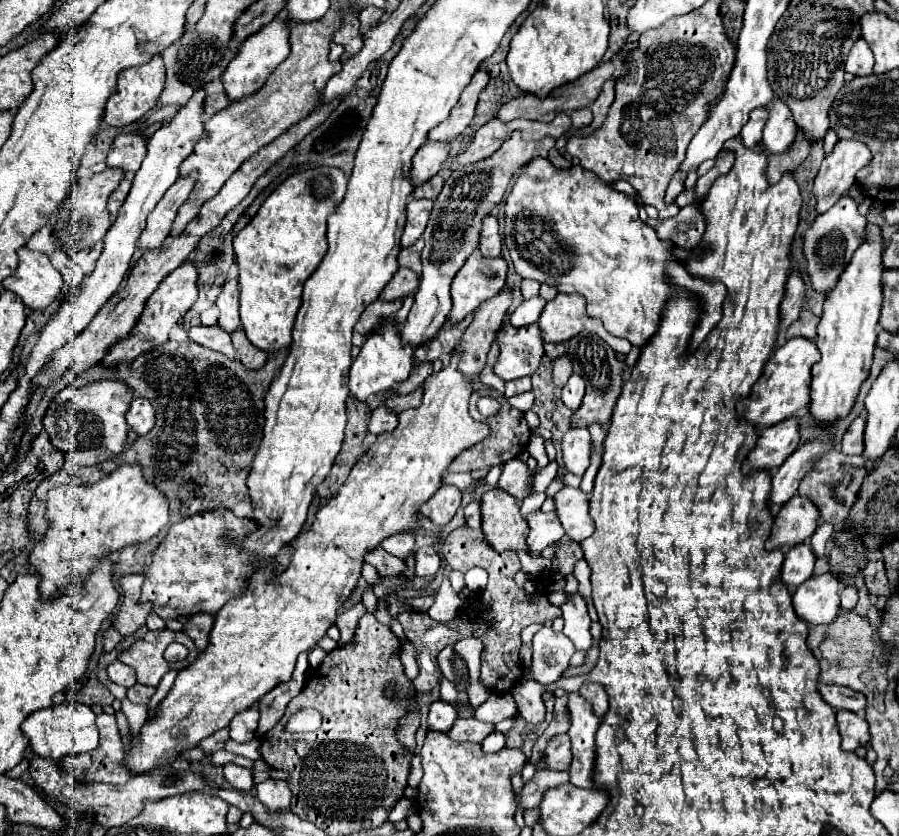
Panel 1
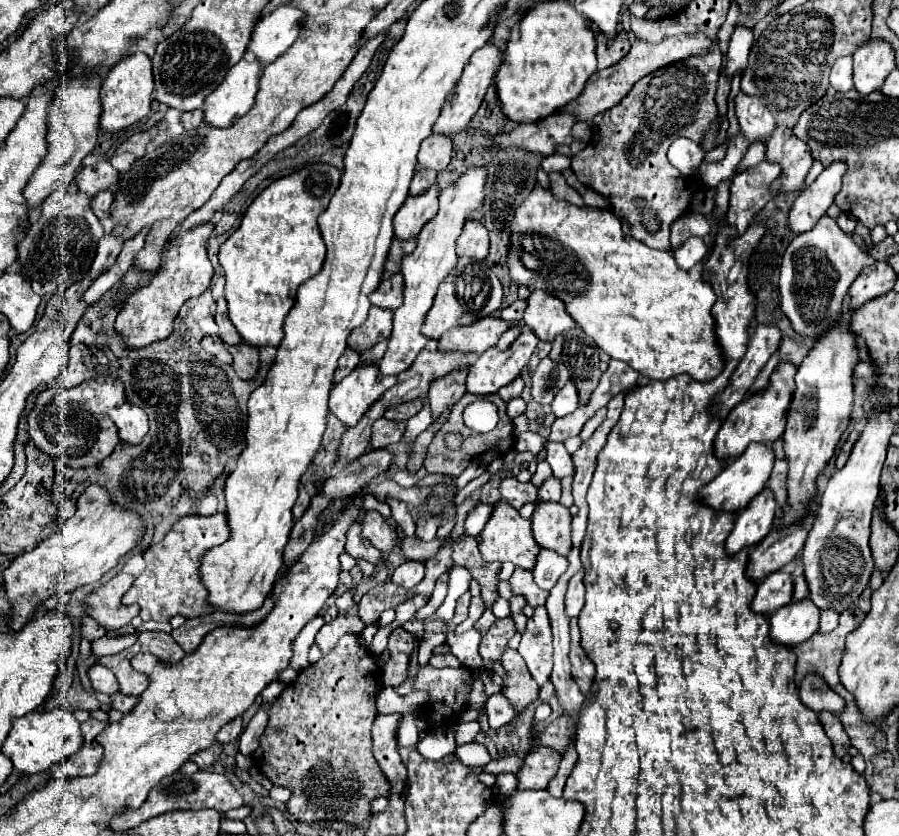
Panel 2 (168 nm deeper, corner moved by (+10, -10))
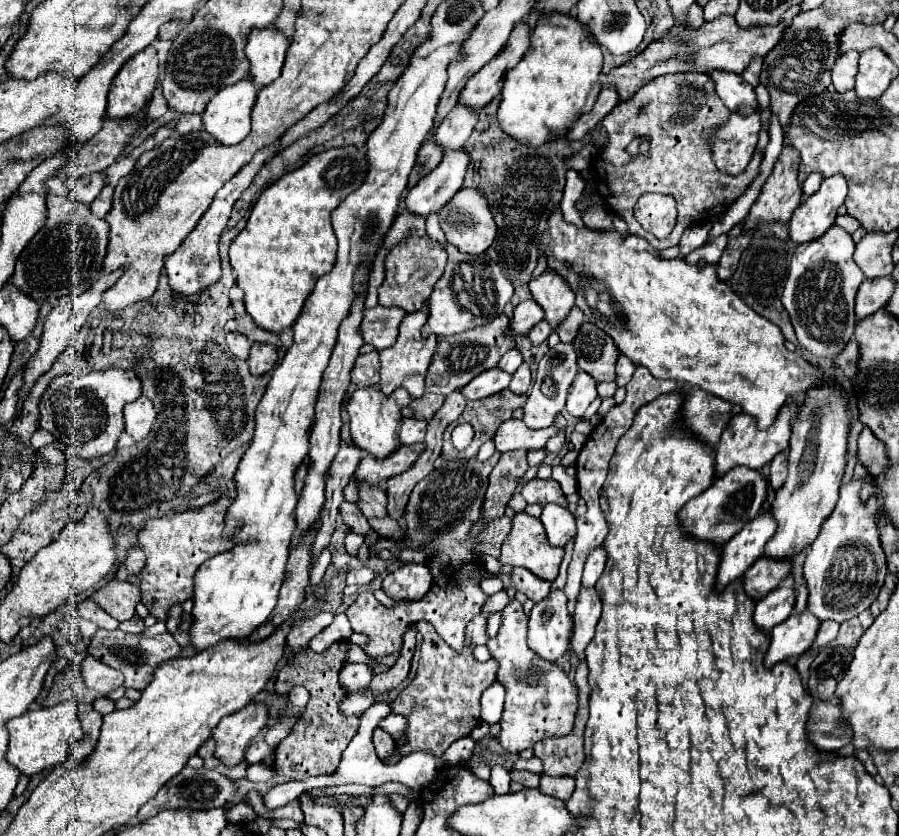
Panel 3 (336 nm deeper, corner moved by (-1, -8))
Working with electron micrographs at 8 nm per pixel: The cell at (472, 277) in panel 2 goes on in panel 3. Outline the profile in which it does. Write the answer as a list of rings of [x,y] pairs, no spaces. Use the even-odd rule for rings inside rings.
[[[437,215],[427,217],[427,235],[429,235],[431,239],[437,239],[437,241],[447,249],[449,261],[447,261],[445,273],[443,273],[441,279],[435,283],[433,293],[431,293],[431,297],[429,297],[429,319],[427,319],[427,323],[423,325],[423,333],[425,333],[427,337],[429,337],[431,333],[435,333],[435,335],[457,335],[457,333],[463,333],[463,331],[473,329],[475,325],[483,325],[485,321],[493,321],[493,317],[501,315],[501,313],[503,313],[503,307],[505,307],[507,301],[513,297],[513,285],[511,285],[511,281],[501,273],[499,265],[497,265],[495,261],[491,261],[487,255],[459,253],[453,245],[449,245],[449,243],[445,241],[445,233],[439,229],[439,219],[437,219]]]

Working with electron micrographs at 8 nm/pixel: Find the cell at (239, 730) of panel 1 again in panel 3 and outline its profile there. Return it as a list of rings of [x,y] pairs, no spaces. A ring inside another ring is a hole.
[[[251,701],[245,709],[225,717],[213,733],[213,739],[217,743],[215,755],[227,767],[241,763],[245,747],[259,733],[259,729],[265,727],[265,723],[267,723],[267,707],[255,701]]]

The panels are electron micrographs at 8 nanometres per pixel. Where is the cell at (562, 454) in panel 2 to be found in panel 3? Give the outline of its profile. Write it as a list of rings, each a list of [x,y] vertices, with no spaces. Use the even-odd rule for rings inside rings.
[[[565,433],[553,435],[553,437],[547,441],[547,445],[545,445],[545,449],[551,451],[551,453],[561,453],[563,447],[565,447]]]

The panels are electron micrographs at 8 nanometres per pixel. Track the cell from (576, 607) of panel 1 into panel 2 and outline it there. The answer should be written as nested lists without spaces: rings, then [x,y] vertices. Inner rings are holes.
[[[580,569],[568,583],[568,593],[566,593],[566,613],[570,617],[578,617],[582,607],[584,607],[584,571]]]

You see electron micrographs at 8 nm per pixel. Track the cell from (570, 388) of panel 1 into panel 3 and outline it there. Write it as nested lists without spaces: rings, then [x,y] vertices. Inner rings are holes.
[[[579,371],[567,397],[567,411],[573,417],[583,417],[585,409],[591,405],[591,401],[597,397],[597,383],[593,377],[589,377],[585,371]]]

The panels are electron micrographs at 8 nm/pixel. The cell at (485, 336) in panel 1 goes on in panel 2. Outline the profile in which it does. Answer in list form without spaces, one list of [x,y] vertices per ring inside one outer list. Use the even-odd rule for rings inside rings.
[[[466,369],[464,371],[452,371],[446,377],[440,377],[432,383],[430,393],[428,393],[428,401],[430,401],[430,409],[432,409],[432,423],[438,421],[438,417],[454,407],[460,397],[466,393]]]

